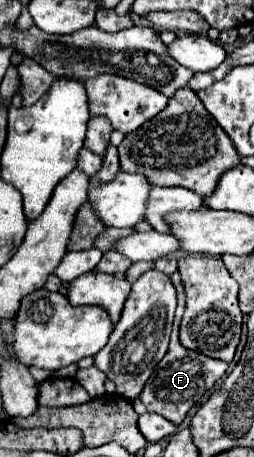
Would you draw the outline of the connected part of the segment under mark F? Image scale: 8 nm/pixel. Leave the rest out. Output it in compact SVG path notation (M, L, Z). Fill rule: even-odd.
M175 272L171 276L171 282L177 290L177 312L175 312L175 322L173 322L173 332L171 332L171 342L169 342L169 350L163 356L163 360L155 366L151 378L147 380L143 392L139 394L139 400L145 404L147 412L155 412L163 418L167 418L173 424L181 424L187 416L187 412L203 398L203 394L213 388L213 384L227 372L227 364L221 360L213 360L207 358L203 354L197 354L193 350L187 350L179 344L179 322L185 310L185 292L183 292L183 284L181 284L181 276L179 272Z

